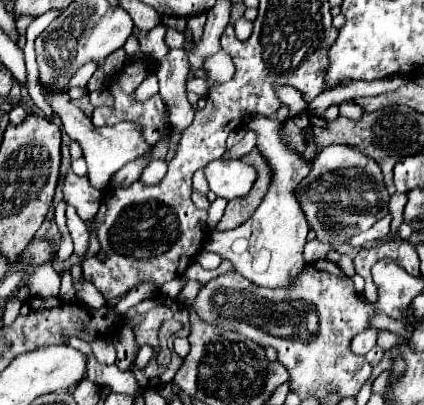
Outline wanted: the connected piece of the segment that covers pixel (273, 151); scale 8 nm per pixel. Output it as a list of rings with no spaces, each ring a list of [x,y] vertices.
[[[260,114],[246,118],[246,128],[258,132],[258,150],[264,154],[266,162],[272,168],[272,184],[250,220],[228,232],[212,230],[208,234],[204,250],[218,252],[222,258],[230,260],[236,272],[240,272],[256,286],[290,290],[290,286],[294,286],[298,274],[302,272],[302,266],[306,266],[304,246],[308,236],[308,222],[300,210],[298,200],[294,198],[294,186],[298,186],[298,182],[310,172],[312,162],[298,158],[288,146],[282,144],[280,126],[282,122]]]

